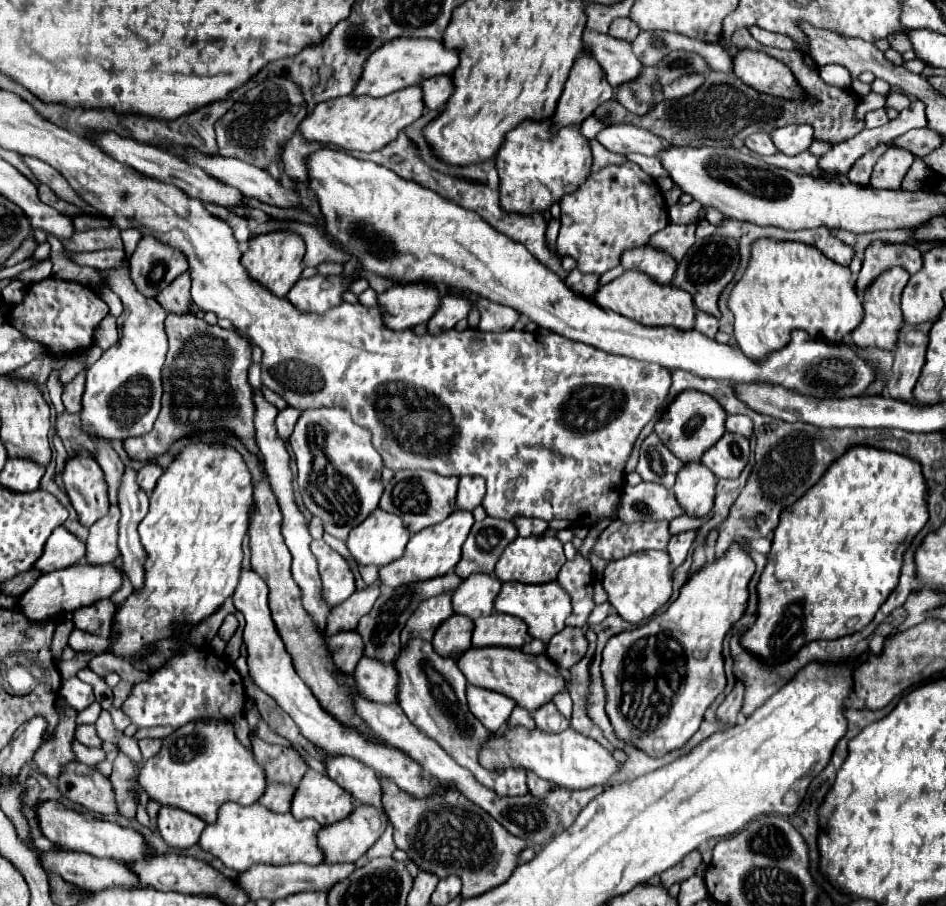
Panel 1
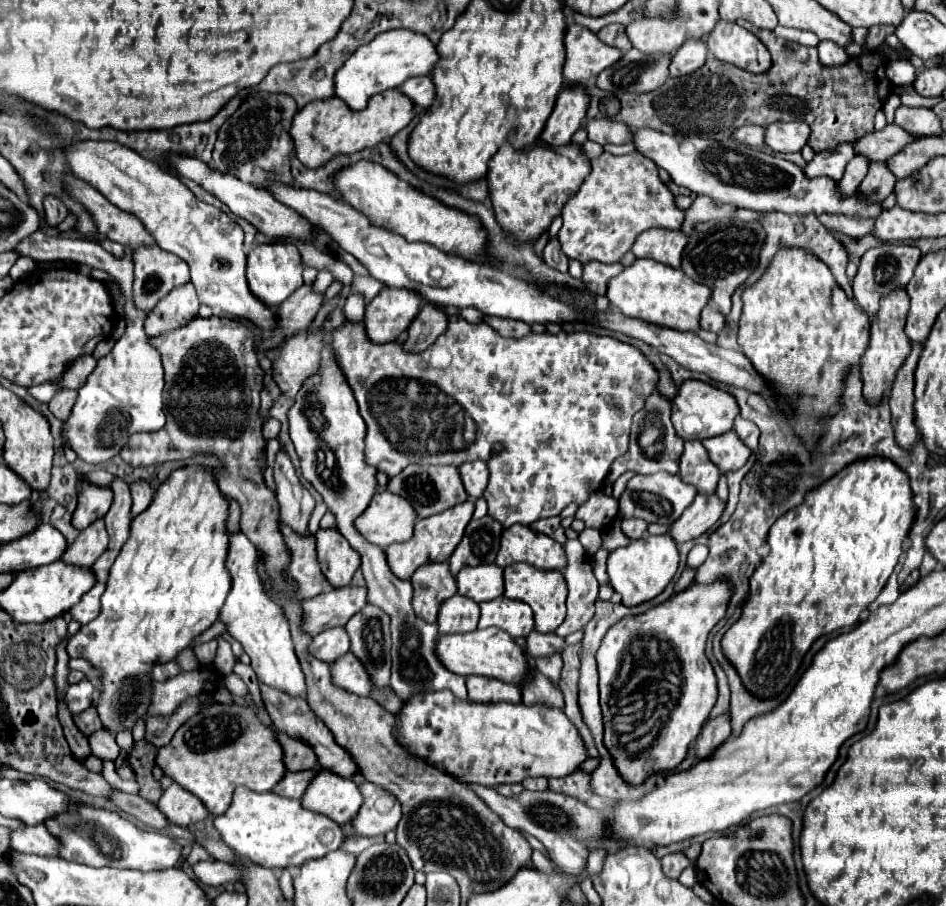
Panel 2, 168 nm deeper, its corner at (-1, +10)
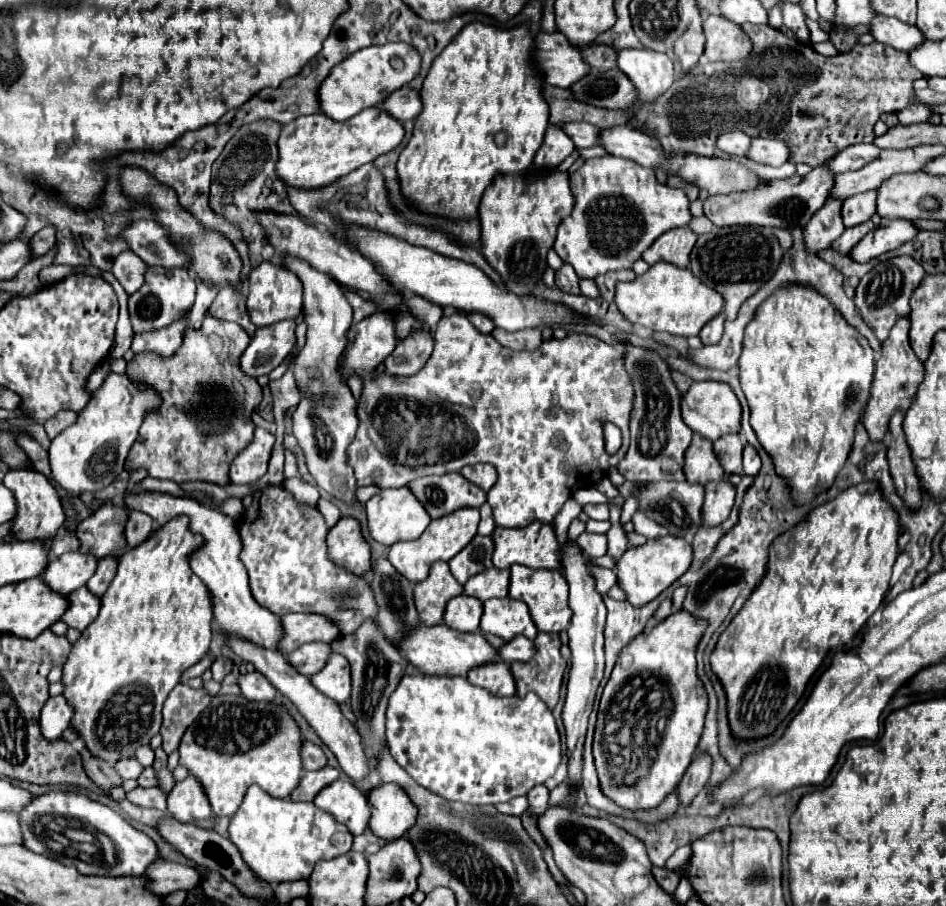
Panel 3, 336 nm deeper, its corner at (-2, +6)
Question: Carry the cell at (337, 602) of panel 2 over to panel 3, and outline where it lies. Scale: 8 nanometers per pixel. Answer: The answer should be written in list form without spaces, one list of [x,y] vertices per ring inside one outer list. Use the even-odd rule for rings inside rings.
[[[289,613],[285,617],[281,617],[281,627],[283,627],[283,635],[279,639],[279,653],[287,655],[293,649],[297,649],[297,645],[303,643],[311,643],[311,641],[321,641],[321,643],[331,643],[333,639],[339,637],[337,627],[329,621],[325,621],[325,617],[315,617],[311,613]]]

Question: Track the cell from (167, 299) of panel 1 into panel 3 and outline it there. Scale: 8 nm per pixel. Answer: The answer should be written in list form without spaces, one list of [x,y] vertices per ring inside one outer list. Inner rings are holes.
[[[187,317],[177,321],[177,325],[169,325],[165,329],[157,329],[153,333],[137,333],[133,337],[131,351],[137,353],[155,353],[159,357],[171,357],[183,343],[183,333],[187,327]]]

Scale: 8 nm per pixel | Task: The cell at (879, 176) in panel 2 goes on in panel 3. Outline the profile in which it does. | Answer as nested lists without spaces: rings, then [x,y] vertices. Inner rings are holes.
[[[875,191],[873,193],[861,193],[857,197],[849,197],[849,201],[845,201],[841,207],[843,225],[855,227],[855,225],[861,225],[863,221],[869,221],[871,215],[875,213],[875,205],[873,205],[875,199],[877,199]]]

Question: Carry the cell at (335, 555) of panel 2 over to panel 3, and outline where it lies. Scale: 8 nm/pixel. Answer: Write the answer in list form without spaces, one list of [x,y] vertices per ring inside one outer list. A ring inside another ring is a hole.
[[[341,517],[327,535],[327,547],[329,557],[351,573],[371,571],[371,545],[365,541],[357,519]]]

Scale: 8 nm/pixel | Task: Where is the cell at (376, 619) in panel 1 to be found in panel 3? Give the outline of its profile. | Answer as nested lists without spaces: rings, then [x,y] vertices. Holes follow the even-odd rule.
[[[365,621],[365,625],[353,633],[353,637],[339,637],[329,643],[333,653],[341,653],[347,657],[351,665],[351,711],[355,713],[355,727],[361,735],[361,741],[365,745],[365,751],[373,757],[385,749],[385,709],[389,695],[397,687],[397,681],[401,681],[403,671],[407,667],[407,661],[401,657],[401,653],[393,647],[393,643],[387,641],[387,637],[377,629],[373,621]]]

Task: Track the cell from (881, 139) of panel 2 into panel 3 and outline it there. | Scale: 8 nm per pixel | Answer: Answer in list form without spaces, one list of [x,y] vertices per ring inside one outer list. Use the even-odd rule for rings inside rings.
[[[873,143],[853,145],[849,149],[843,149],[835,157],[831,157],[825,165],[831,173],[845,173],[845,171],[861,169],[861,165],[867,165],[869,161],[873,161],[873,157],[877,157],[877,153],[879,153],[879,149]]]

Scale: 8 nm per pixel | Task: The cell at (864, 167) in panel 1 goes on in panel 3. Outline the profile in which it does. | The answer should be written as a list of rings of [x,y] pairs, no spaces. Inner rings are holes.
[[[827,201],[803,229],[805,251],[819,255],[821,251],[829,249],[843,231],[845,227],[841,225],[841,205],[837,205],[837,201]]]

